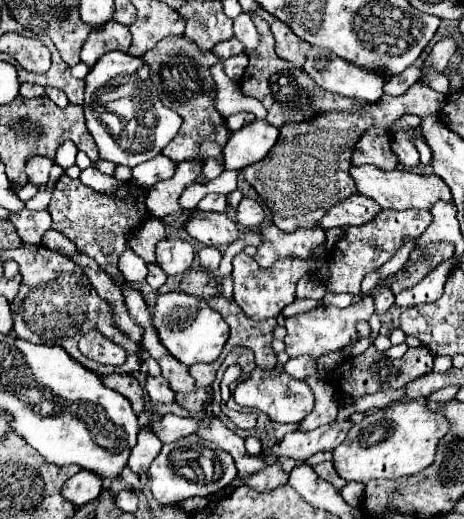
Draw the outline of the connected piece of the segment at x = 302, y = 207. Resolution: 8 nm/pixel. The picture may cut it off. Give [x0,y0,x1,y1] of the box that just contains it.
[241,82,445,232]

